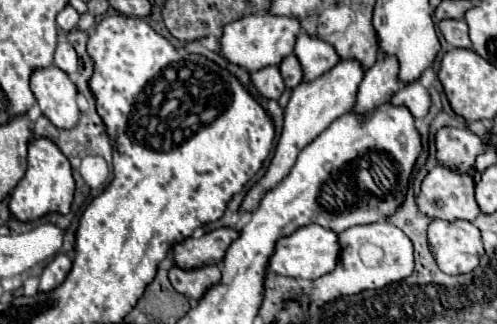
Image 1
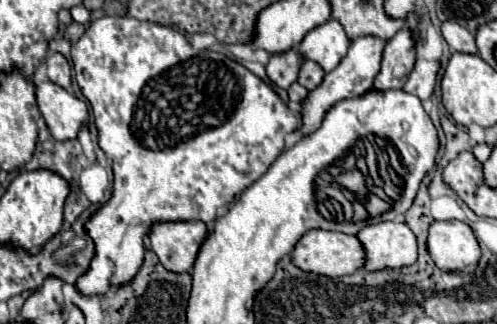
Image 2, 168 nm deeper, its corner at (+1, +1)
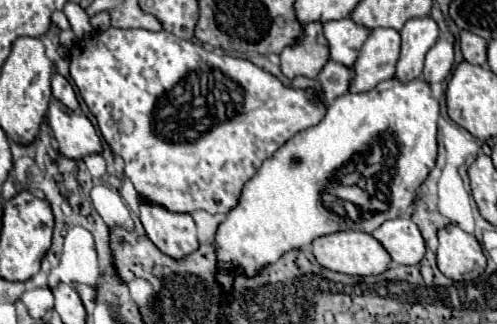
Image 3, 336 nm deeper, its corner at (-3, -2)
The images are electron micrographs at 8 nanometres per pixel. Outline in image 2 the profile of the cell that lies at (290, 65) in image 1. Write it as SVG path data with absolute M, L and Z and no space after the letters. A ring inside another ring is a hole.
M307 60L301 66L301 72L299 72L299 84L303 84L307 90L313 90L313 88L317 88L321 84L323 76L325 76L325 70L317 62Z

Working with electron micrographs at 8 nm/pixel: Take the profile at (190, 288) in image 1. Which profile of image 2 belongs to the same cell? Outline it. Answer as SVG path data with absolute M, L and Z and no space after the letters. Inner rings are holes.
M157 222L149 228L151 250L173 272L191 272L201 242L207 236L203 222Z

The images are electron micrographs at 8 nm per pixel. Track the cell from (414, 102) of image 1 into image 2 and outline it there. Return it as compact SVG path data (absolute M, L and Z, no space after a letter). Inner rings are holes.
M417 58L413 72L407 78L407 84L403 86L405 92L411 92L415 96L419 96L421 100L427 100L433 92L435 80L437 80L437 72L439 72L441 62L439 60L425 60L425 58Z

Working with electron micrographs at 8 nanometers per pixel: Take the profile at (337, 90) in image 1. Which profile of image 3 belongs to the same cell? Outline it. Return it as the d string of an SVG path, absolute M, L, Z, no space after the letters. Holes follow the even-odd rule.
M373 29L353 63L349 93L365 93L377 83L391 79L399 55L399 33L393 29Z

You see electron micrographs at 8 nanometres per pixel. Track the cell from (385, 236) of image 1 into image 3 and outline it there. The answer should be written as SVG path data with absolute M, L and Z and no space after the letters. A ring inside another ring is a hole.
M411 219L385 221L371 235L399 265L417 265L425 257L425 241Z

